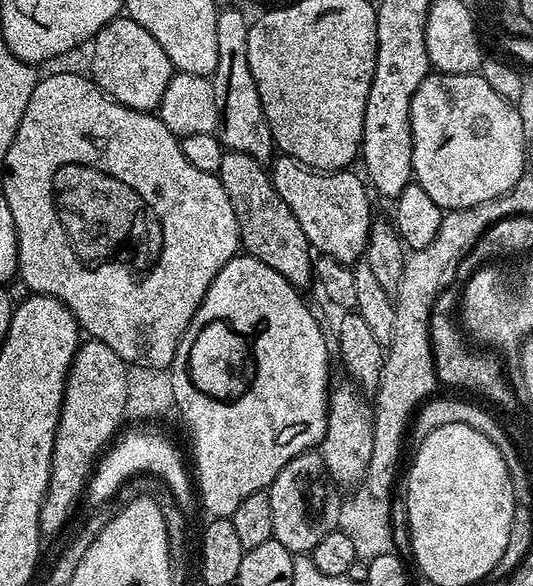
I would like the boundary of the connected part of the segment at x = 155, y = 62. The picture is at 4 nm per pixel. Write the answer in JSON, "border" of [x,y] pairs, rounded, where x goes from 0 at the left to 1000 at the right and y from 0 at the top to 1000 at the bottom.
{"border":[[[238,29],[208,32],[171,68],[171,80],[171,133],[208,169],[253,189],[285,193],[298,184],[304,159],[311,159],[311,145],[319,145],[326,116],[304,77],[296,77],[296,70],[289,70],[266,43]]]}

